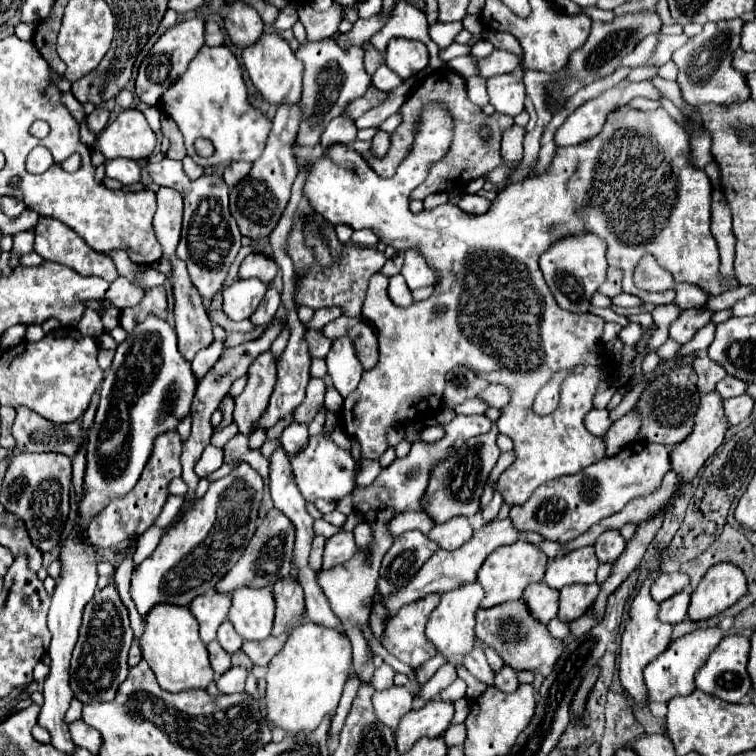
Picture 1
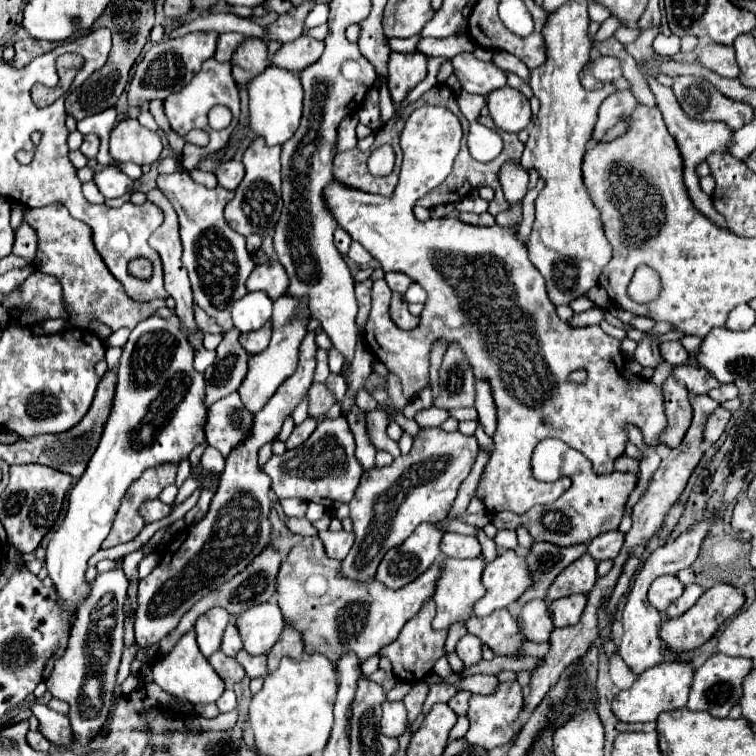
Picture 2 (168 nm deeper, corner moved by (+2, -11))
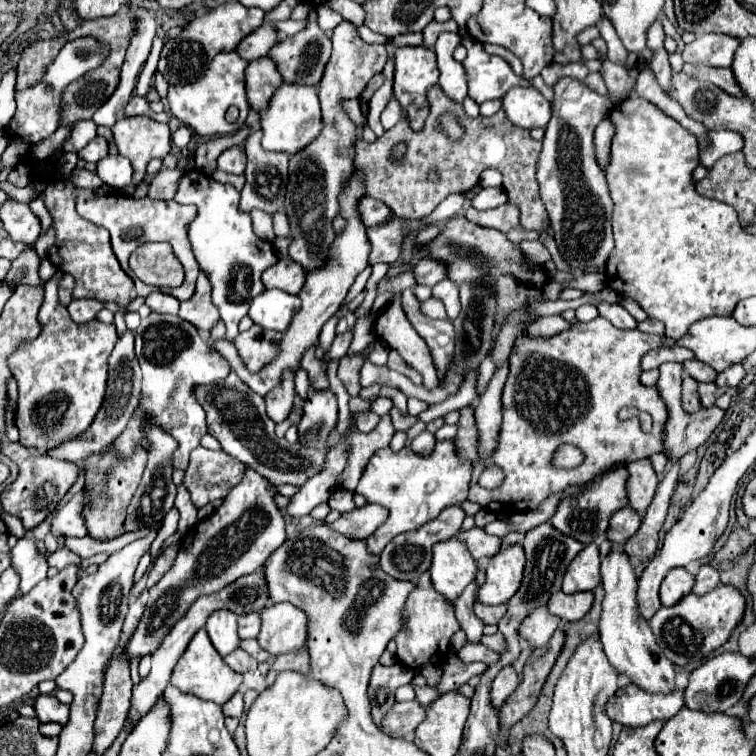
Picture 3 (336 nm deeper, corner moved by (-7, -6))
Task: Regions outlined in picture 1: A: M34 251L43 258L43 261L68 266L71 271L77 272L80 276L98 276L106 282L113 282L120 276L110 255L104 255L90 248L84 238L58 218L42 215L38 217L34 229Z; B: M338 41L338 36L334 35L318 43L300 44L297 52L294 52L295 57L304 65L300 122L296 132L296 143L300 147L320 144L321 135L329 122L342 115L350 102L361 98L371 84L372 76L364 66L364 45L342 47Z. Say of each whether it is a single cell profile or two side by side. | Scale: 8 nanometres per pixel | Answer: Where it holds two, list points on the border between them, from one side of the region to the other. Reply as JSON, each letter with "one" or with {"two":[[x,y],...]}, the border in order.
{"A":"one","B":"one"}

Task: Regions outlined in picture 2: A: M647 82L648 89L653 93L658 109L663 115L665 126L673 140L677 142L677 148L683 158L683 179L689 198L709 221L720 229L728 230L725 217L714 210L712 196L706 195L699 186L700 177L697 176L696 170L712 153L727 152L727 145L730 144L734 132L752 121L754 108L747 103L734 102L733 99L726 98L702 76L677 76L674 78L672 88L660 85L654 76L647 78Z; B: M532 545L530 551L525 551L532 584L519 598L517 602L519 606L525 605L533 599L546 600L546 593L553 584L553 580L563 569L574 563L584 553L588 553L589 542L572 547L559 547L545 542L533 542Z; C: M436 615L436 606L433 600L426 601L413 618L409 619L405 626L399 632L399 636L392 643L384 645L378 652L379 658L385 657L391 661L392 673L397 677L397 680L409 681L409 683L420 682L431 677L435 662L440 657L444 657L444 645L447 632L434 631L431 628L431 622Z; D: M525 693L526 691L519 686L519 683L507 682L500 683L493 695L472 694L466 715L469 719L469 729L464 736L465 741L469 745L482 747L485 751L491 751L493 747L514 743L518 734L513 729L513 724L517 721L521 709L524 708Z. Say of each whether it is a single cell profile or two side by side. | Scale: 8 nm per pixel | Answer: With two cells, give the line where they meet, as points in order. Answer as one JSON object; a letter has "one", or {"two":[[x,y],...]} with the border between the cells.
{"A":{"two":[[672,88],[676,101],[690,117],[702,121],[722,121],[734,131]]},"B":"one","C":"one","D":"one"}

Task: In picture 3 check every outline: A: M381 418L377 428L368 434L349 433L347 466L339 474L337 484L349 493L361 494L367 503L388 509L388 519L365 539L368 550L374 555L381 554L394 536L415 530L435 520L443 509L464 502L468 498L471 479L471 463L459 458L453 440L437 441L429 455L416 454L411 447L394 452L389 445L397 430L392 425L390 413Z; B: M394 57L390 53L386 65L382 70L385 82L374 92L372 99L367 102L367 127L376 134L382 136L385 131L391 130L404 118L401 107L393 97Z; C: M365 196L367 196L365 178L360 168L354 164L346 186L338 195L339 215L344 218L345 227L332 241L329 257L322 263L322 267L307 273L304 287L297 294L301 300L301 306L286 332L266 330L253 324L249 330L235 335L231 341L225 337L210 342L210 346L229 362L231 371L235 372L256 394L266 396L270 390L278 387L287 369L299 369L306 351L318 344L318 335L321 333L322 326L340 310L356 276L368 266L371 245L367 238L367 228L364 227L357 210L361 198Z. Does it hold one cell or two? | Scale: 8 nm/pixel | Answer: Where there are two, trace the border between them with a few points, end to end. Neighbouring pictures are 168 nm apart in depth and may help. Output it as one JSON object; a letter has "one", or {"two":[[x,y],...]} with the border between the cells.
{"A":{"two":[[388,447],[381,447],[369,458],[357,481],[355,492]]},"B":{"two":[[393,97],[385,105],[380,115],[380,123],[385,130]]},"C":{"two":[[283,333],[279,353],[256,372],[250,372],[245,367],[231,341]]}}

